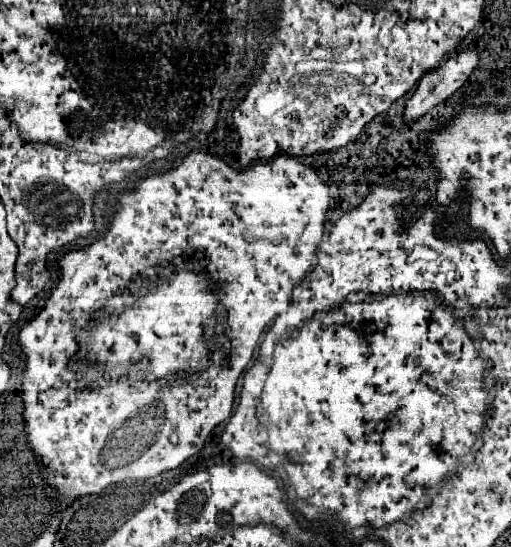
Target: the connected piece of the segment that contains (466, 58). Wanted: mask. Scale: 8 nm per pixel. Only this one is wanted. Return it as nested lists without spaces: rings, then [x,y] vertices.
[[[468,48],[444,60],[432,72],[426,72],[420,78],[414,96],[408,100],[404,118],[416,120],[426,112],[430,112],[436,104],[444,102],[468,80],[468,76],[474,72],[476,66],[478,66],[478,52],[474,48]]]

